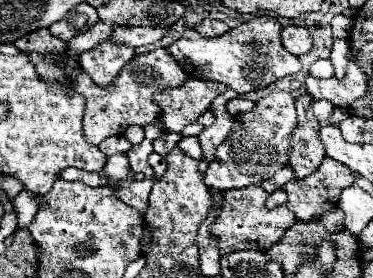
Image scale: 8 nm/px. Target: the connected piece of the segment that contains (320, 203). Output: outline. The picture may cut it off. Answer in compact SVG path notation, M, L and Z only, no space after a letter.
M324 156L322 164L318 166L316 172L312 172L310 176L302 178L302 180L290 180L288 184L284 184L284 190L288 192L288 208L294 212L296 220L302 222L310 222L310 220L320 220L320 216L324 216L326 212L334 210L338 206L340 200L340 192L348 186L352 186L354 182L354 172L350 168L346 168L344 164L338 164L338 160Z

